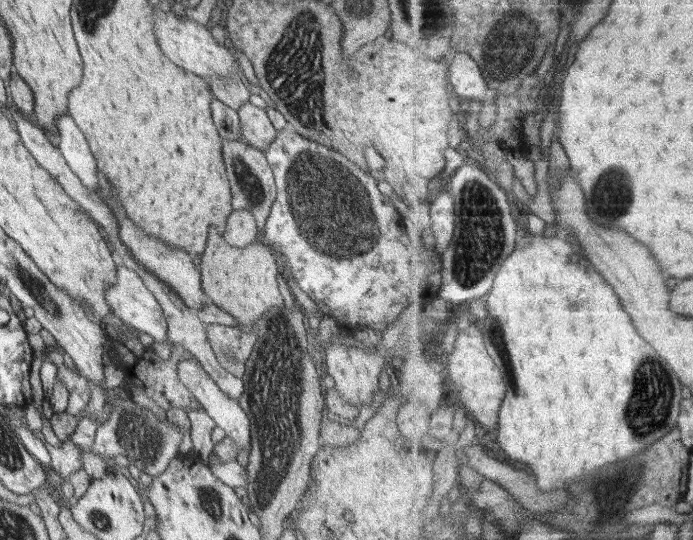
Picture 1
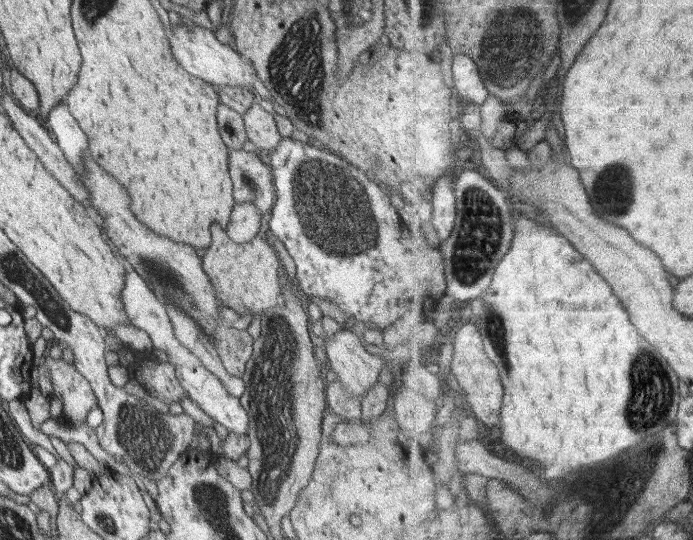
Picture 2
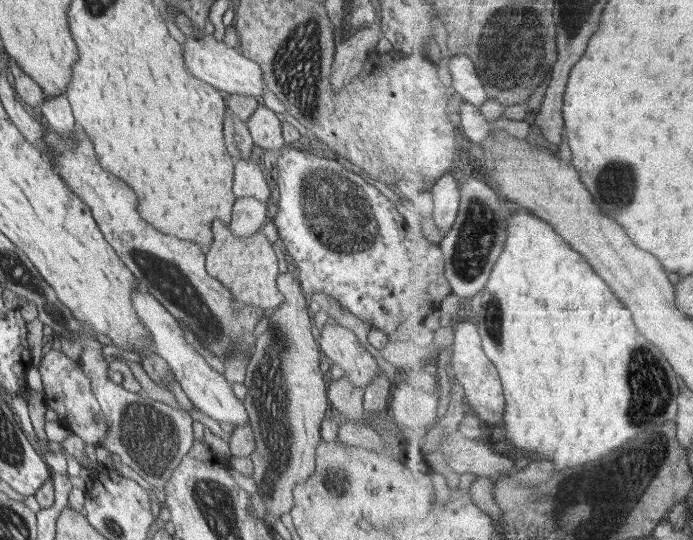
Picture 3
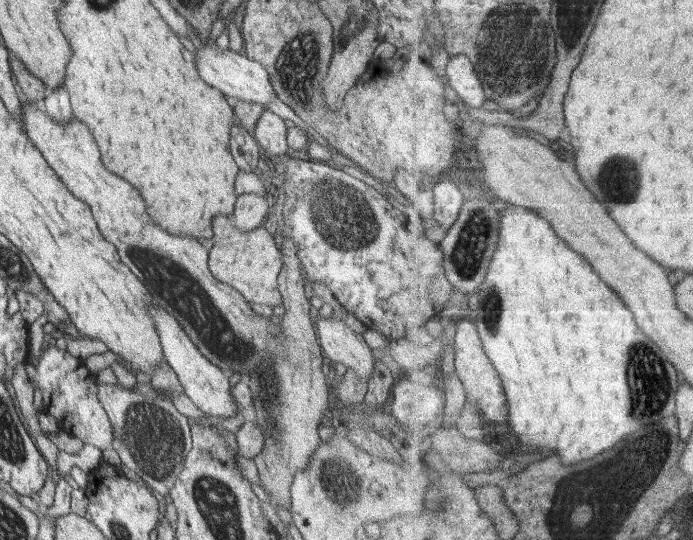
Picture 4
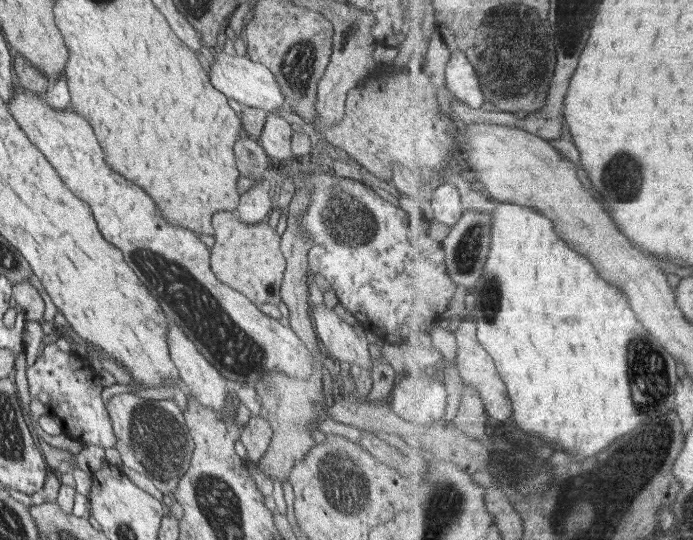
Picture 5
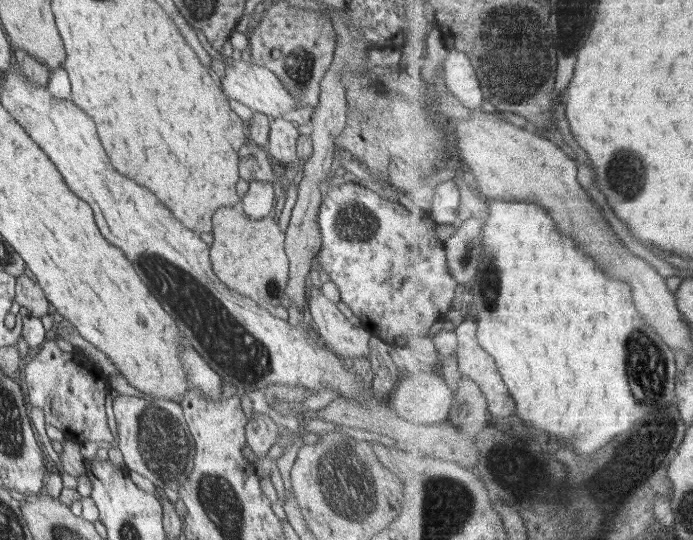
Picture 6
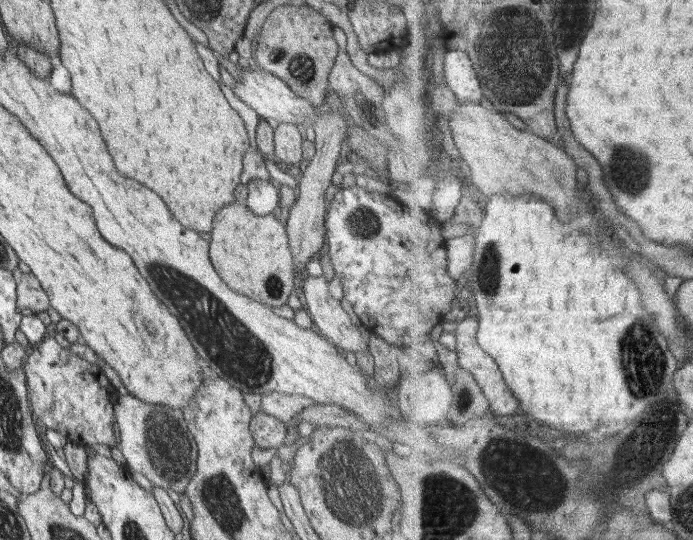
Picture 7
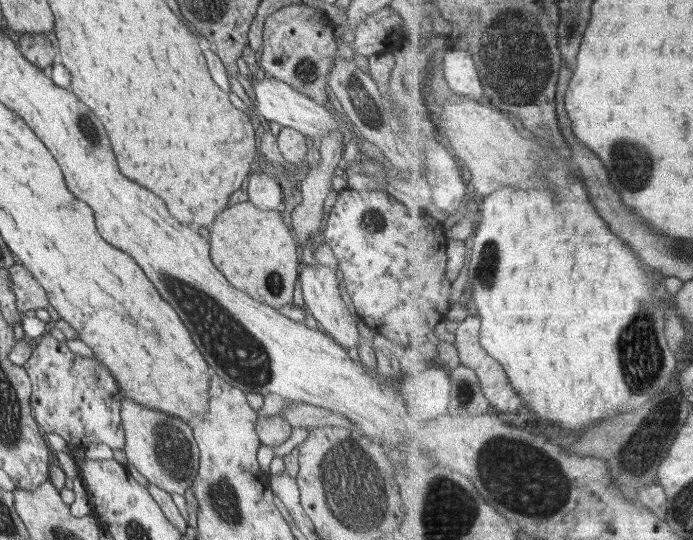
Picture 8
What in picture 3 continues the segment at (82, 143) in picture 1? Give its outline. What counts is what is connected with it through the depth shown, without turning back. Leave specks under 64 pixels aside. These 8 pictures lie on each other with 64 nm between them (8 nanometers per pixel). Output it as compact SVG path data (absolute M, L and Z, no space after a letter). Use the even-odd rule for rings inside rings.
M64 94L45 99L38 112L42 114L48 126L60 136L72 140L72 136L78 132L78 126L76 126L76 120L72 116L68 98Z

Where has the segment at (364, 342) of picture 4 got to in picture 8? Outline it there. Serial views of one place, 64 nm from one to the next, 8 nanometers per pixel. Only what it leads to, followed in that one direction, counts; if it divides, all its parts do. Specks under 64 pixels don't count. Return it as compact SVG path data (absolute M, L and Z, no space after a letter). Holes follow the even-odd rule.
M321 263L311 266L306 265L300 273L300 284L302 285L302 296L304 297L305 307L318 322L319 328L329 334L340 346L346 349L357 348L361 342L360 332L356 329L356 320L350 314L350 310L342 301L338 278L335 270L322 265Z

